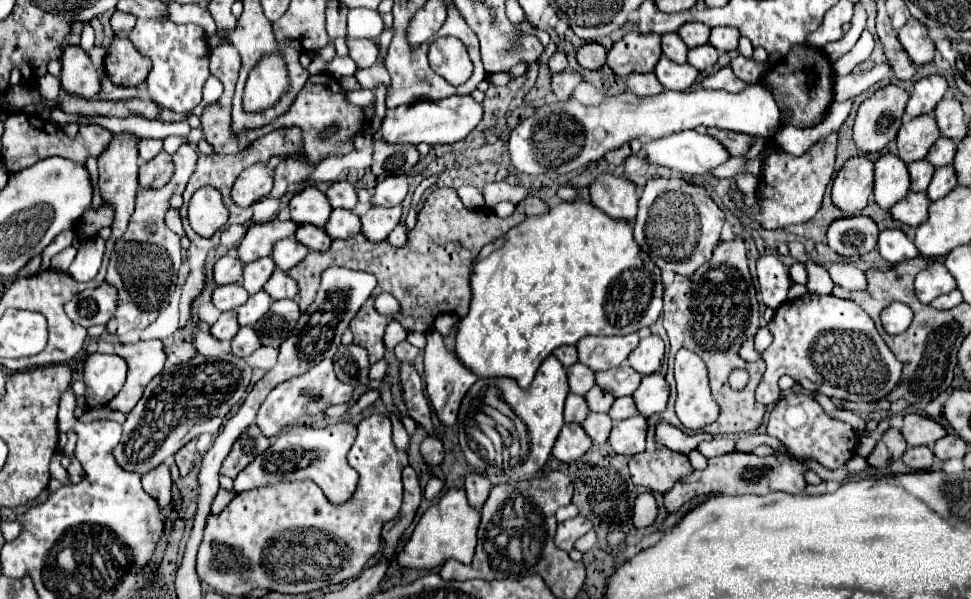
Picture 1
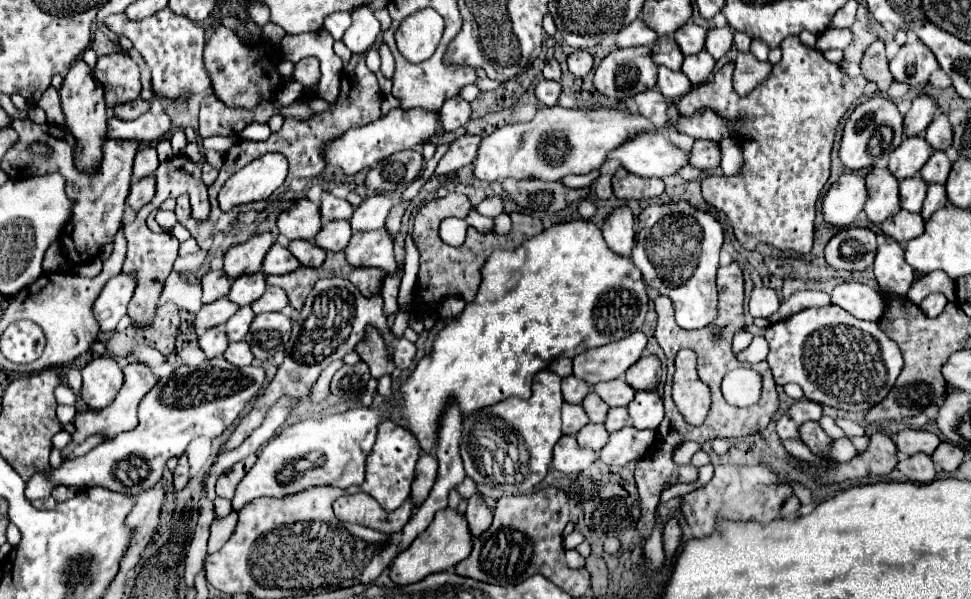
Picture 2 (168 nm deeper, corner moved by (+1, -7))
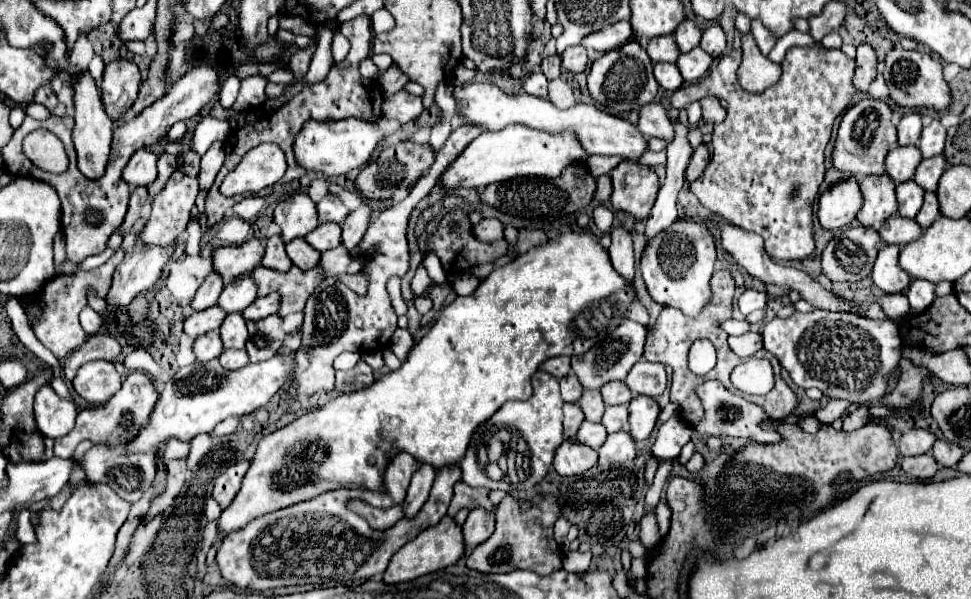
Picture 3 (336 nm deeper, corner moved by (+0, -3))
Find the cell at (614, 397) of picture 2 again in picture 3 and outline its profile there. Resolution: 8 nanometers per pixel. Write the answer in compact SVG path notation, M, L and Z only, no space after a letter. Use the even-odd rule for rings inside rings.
M625 382L605 384L605 388L601 388L601 396L603 396L603 402L605 402L607 406L615 406L615 404L629 404L629 402L631 402L631 398L633 398Z

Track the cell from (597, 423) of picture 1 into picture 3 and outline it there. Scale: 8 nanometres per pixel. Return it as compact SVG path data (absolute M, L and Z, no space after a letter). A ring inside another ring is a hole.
M587 420L581 424L579 434L577 434L577 440L581 444L587 444L587 446L591 446L595 450L605 442L605 438L607 438L605 426L603 424L593 424L593 422L587 422Z

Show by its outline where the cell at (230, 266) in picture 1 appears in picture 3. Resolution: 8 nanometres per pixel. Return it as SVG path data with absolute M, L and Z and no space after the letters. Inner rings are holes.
M211 272L205 278L205 282L199 286L199 290L197 290L197 294L195 294L193 302L191 302L193 310L205 310L209 306L215 306L221 290L223 290L223 280L215 272Z

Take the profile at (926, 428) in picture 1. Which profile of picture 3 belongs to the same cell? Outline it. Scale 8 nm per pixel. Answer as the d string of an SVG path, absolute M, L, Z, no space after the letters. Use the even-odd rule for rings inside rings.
M909 430L907 434L901 436L901 454L903 456L919 456L919 454L927 454L935 442L935 434L927 432L927 430Z

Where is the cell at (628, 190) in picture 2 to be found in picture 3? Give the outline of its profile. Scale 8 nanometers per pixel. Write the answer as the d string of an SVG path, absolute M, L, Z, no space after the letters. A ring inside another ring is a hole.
M621 162L611 172L611 178L613 208L631 214L637 220L647 218L659 190L657 174L649 166L641 166L637 162Z

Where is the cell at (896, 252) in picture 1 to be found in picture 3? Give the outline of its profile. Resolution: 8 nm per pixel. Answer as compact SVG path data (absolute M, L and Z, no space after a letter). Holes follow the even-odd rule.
M891 244L891 246L883 246L875 260L871 278L873 278L873 284L885 294L903 292L911 282L911 278L897 264L897 256L899 256L899 248Z

